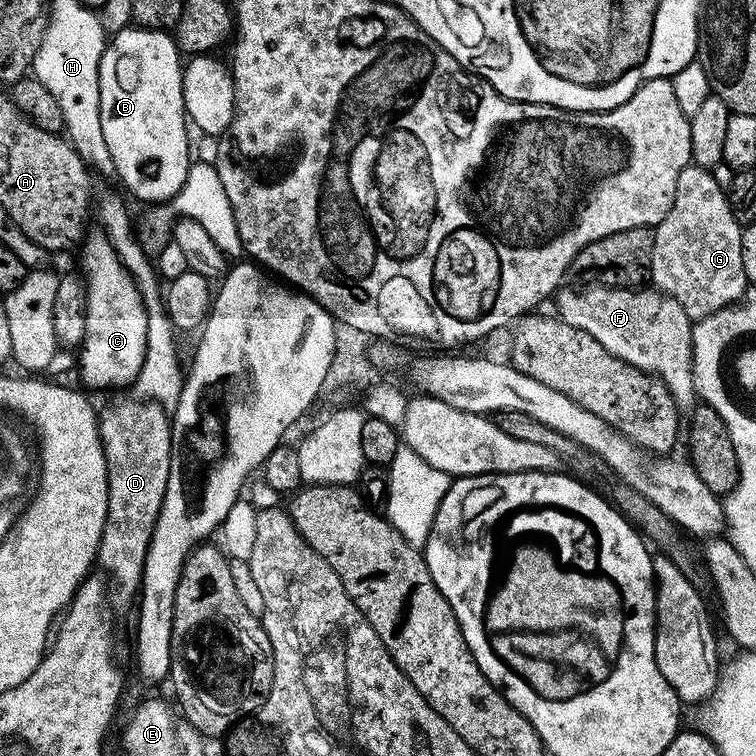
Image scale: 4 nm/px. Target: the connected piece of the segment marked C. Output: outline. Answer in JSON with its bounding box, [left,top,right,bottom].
[78,232,148,388]

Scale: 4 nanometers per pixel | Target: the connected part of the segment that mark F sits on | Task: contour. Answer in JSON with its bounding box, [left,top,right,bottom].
[555,286,697,410]

